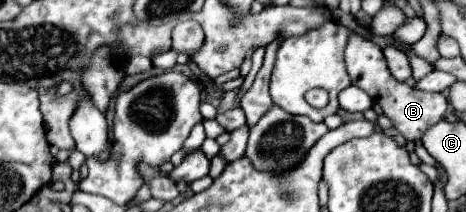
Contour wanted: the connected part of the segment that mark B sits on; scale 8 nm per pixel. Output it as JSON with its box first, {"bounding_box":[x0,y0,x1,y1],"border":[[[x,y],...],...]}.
{"bounding_box":[344,33,448,141],"border":[[[350,33],[348,37],[348,45],[344,51],[346,57],[346,69],[348,75],[352,79],[352,85],[364,89],[368,95],[372,95],[372,101],[376,101],[384,115],[394,123],[394,127],[410,141],[418,141],[422,137],[422,133],[434,125],[436,121],[440,121],[446,111],[448,111],[448,101],[442,93],[428,93],[428,91],[420,91],[416,87],[410,87],[408,83],[400,83],[396,81],[386,67],[382,49],[378,45],[374,45],[372,41],[364,39],[358,33]]]}

